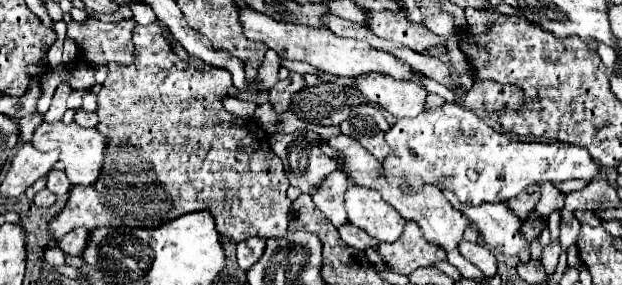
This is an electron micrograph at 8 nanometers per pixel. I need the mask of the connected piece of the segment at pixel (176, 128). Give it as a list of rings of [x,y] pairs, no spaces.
[[[136,24],[132,34],[134,34],[134,44],[140,44],[140,54],[134,56],[134,62],[128,66],[120,66],[120,64],[108,64],[108,78],[102,84],[102,90],[98,94],[98,110],[96,114],[100,116],[100,124],[96,126],[98,132],[110,136],[110,148],[106,148],[106,160],[104,160],[104,168],[102,168],[102,176],[98,178],[98,184],[92,184],[90,188],[74,188],[70,190],[70,200],[64,206],[64,210],[60,212],[60,216],[50,222],[50,238],[58,240],[58,236],[64,236],[66,232],[82,226],[86,230],[98,228],[98,226],[130,226],[130,228],[156,228],[164,222],[170,222],[182,214],[188,212],[200,212],[200,210],[208,210],[216,222],[218,234],[226,236],[234,242],[242,242],[250,236],[262,236],[262,238],[278,238],[286,234],[288,222],[286,222],[286,212],[290,210],[290,200],[286,206],[286,190],[290,186],[290,182],[286,180],[284,168],[282,168],[282,160],[278,160],[278,156],[274,156],[274,152],[270,150],[268,144],[268,136],[266,132],[256,124],[256,120],[250,118],[238,118],[228,114],[222,108],[222,98],[228,94],[228,88],[232,86],[230,80],[230,72],[222,70],[222,68],[214,68],[210,64],[204,64],[198,58],[190,58],[190,60],[180,60],[172,50],[170,44],[162,38],[162,30],[166,26],[164,24],[148,24],[148,26],[140,26]]]

